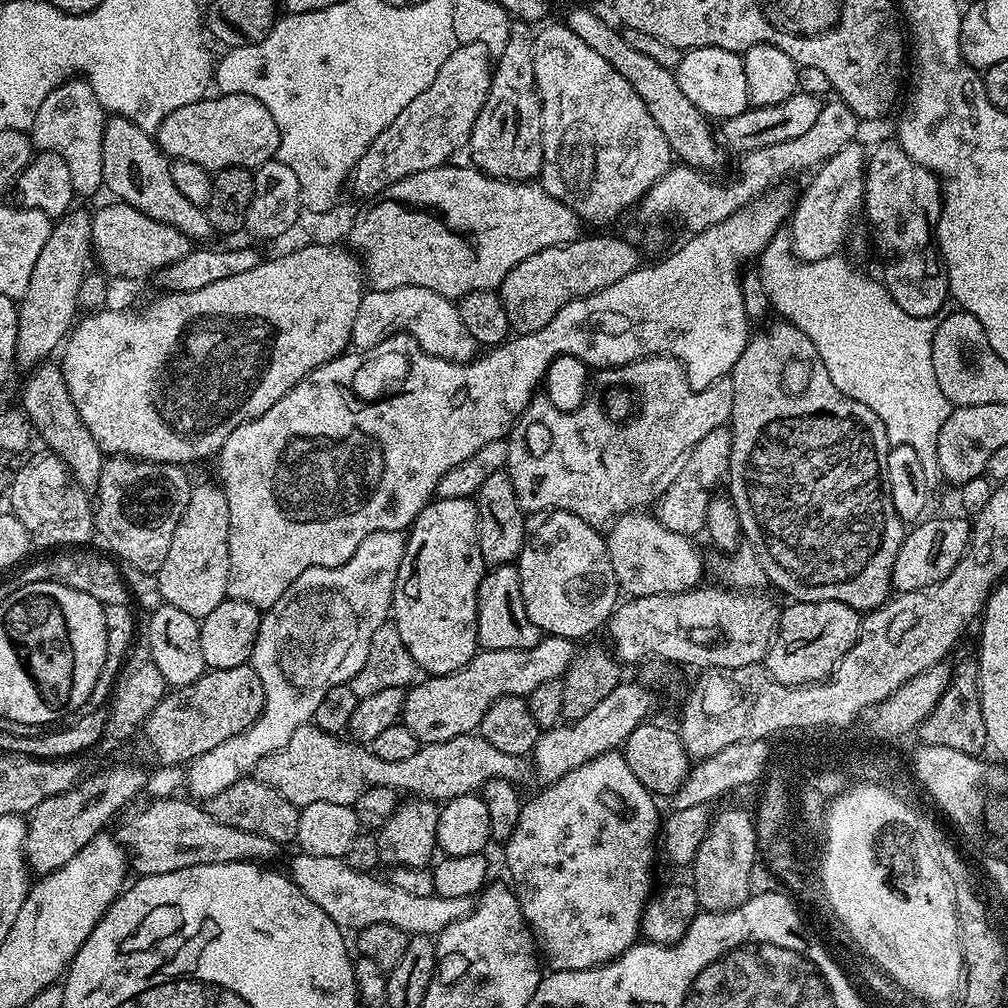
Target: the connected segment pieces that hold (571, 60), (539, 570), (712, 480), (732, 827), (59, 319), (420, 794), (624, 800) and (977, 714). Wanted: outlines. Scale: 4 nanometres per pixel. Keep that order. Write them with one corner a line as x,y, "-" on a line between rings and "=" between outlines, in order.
567,23
547,24
543,25
544,29
539,29
536,32
536,41
534,42
534,74
536,75
536,89
540,95
540,118
544,133
544,161
538,183
541,188
546,190
546,194
550,194
566,206
570,206
570,210
574,210
574,214
579,216
585,225
612,224
627,208
635,209
647,192
664,177
669,168
673,167
672,147
669,146
667,138
662,134
658,122
654,122
654,118
650,118
650,110
646,110
646,102
642,102
642,98
638,98
634,86
630,86
630,82
626,78
622,78
622,74
618,74
618,70
614,70
614,66
610,66
610,62
606,58
602,58
602,54
598,54
598,50
590,50
590,46
586,46
586,42
582,42
582,38
578,38
578,34
574,34
574,30
570,30
=
552,510
544,518
537,526
536,533
533,536
531,533
525,539
524,548
519,554
522,602
526,602
526,614
530,614
530,622
534,622
534,626
538,626
541,633
580,642
583,636
588,636
599,628
601,631
607,625
618,607
622,589
616,580
614,566
610,566
607,539
597,529
575,516
573,512
=
727,427
710,430
710,434
696,444
683,461
684,469
672,481
667,481
668,489
664,493
661,491
655,501
654,515
658,522
662,522
662,526
666,526
666,530
674,530
674,534
689,538
696,538
699,532
701,534
705,531
710,490
719,480
721,483
727,477
731,449
732,434
=
724,808
711,817
706,838
698,846
690,865
690,883
696,892
701,909
706,912
725,912
742,906
754,895
752,871
758,862
756,825
751,811
=
79,206
73,207
71,210
64,213
63,216
59,217
52,225
52,233
50,238
46,238
46,246
42,246
42,251
38,253
38,262
34,262
34,274
30,274
30,286
26,290
26,294
18,301
18,307
20,313
18,314
18,340
16,342
16,364
19,367
24,367
24,370
31,370
36,367
37,364
47,361
48,356
52,351
59,349
61,345
65,343
66,337
71,333
74,327
74,321
77,319
76,312
80,308
80,287
84,281
86,273
89,271
88,260
90,264
90,257
93,255
92,251
92,218
91,215
86,211
83,212
=
309,722
298,726
298,730
294,730
294,738
290,738
290,742
281,752
275,752
259,760
254,769
254,776
266,786
278,790
282,798
286,798
291,804
301,809
310,802
338,802
352,806
358,798
362,798
362,794
366,794
366,790
374,786
390,786
401,793
413,794
418,798
447,802
459,796
479,793
484,784
490,782
491,779
520,782
520,779
527,774
528,768
530,772
527,759
502,754
502,750
490,746
490,742
486,742
486,738
478,734
450,738
441,744
425,744
418,750
418,754
413,754
411,758
406,758
402,762
382,762
382,758
378,758
378,754
374,754
371,747
349,742
339,735
324,732
316,727
315,723
=
619,751
606,752
596,758
590,758
582,766
570,770
561,780
555,784
541,787
541,792
533,800
525,799
521,806
521,814
517,824
508,838
503,841
504,860
508,863
508,872
512,875
511,883
520,884
518,895
520,909
524,915
524,921
532,930
532,938
536,941
536,947
543,963
553,972
577,972
587,968
595,968
601,964
611,964
625,952
627,948
637,943
641,935
640,919
644,917
644,908
653,895
652,889
652,863
658,856
658,833
662,828
662,812
656,809
657,797
649,788
644,788
638,778
634,778
634,770
626,766
626,758
=
969,658
958,664
958,671
952,677
952,683
938,698
938,706
930,710
927,718
921,722
918,729
918,738
920,744
933,744
934,746
950,746
950,750
962,750
971,756
983,753
983,748
989,747
988,735
986,734
986,721
982,719
982,702
980,701
980,683
976,677
975,659

